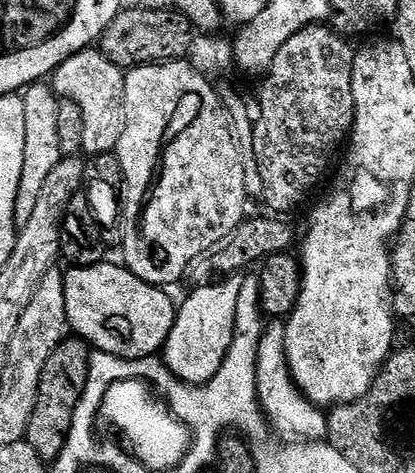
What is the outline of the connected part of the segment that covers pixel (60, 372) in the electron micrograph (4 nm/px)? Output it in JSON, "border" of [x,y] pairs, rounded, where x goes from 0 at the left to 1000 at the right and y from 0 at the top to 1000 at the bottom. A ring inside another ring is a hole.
{"border":[[[181,708],[157,710],[154,723],[140,734],[130,734],[130,742],[120,751],[120,759],[111,759],[111,776],[101,776],[101,801],[92,810],[92,844],[82,852],[82,873],[72,877],[72,894],[67,896],[67,924],[137,924],[152,928],[169,924],[171,911],[183,892],[183,863],[195,863],[202,820],[212,808],[212,759],[217,753],[217,732],[212,723],[193,719]]]}

